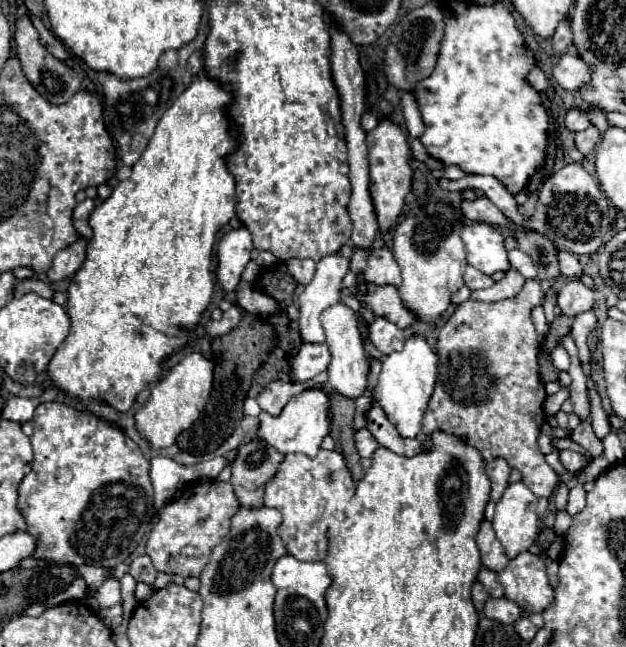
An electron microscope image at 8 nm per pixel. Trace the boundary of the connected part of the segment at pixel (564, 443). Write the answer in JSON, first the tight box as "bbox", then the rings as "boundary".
{"bbox":[552,436,592,462],"boundary":[[[566,436],[566,438],[554,438],[554,440],[552,440],[552,445],[553,447],[557,448],[557,449],[570,449],[570,450],[576,450],[576,452],[580,452],[580,454],[582,454],[582,456],[584,456],[584,458],[588,458],[588,462],[590,462],[590,460],[592,460],[592,456],[590,456],[590,454],[588,454],[588,450],[586,450],[586,448],[582,448],[582,446],[580,446],[580,444],[576,444],[576,442],[574,442],[574,440],[572,440],[572,438],[568,438],[568,436]]]}

